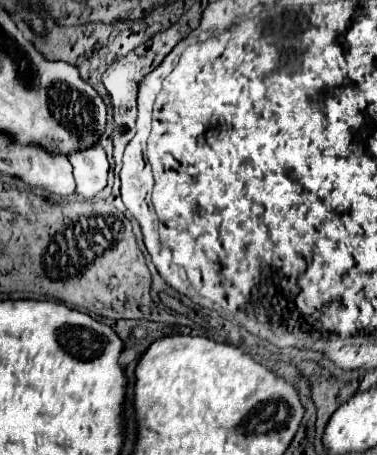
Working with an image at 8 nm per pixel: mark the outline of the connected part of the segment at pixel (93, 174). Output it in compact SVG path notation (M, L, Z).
M99 142L93 144L93 148L83 148L81 152L73 152L69 156L69 162L73 166L77 194L81 198L91 200L107 186L109 162Z

